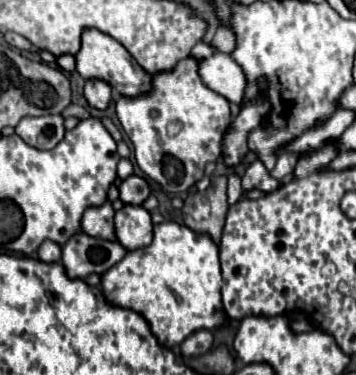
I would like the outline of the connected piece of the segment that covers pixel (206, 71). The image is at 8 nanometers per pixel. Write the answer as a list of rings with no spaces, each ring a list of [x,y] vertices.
[[[215,53],[197,61],[197,73],[205,87],[239,105],[245,91],[245,75],[227,53]]]

